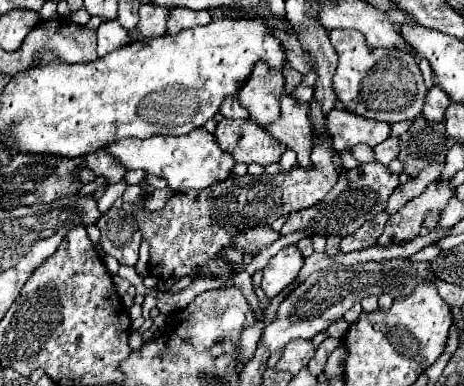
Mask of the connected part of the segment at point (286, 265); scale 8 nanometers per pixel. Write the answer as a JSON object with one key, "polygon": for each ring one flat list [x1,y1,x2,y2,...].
{"polygon":[[296,244,284,246,270,262,268,266,262,270,264,272,264,280,262,280,262,290,268,296,276,296,280,294,290,282,294,282,294,278,298,276,300,268,304,266,304,256,300,252,300,248]]}

